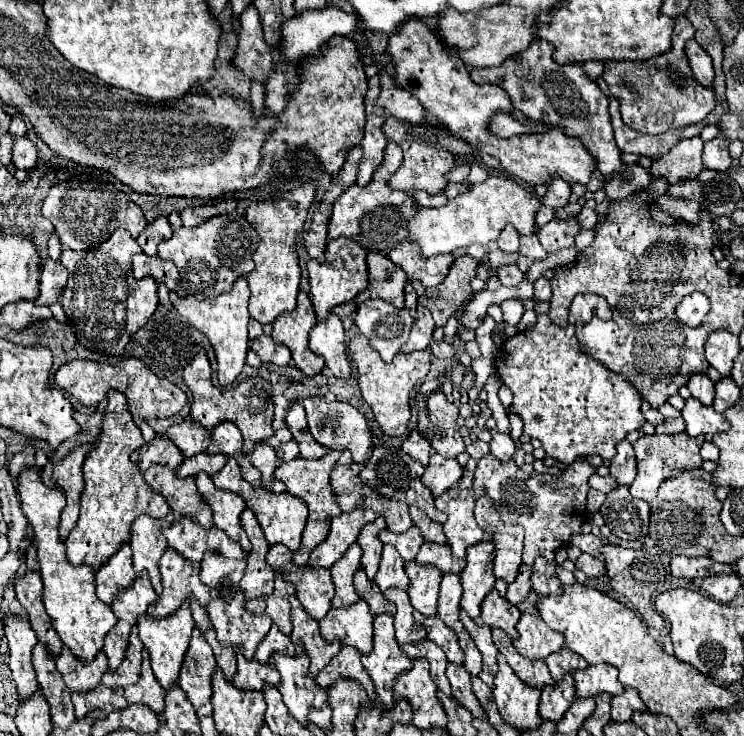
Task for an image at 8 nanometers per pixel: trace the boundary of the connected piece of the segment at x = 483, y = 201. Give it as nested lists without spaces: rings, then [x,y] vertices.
[[[492,174],[486,182],[468,188],[440,208],[418,208],[416,214],[408,220],[406,240],[416,244],[422,256],[430,258],[438,254],[450,254],[458,248],[468,248],[470,244],[486,246],[500,236],[506,224],[512,224],[522,236],[528,236],[534,232],[534,218],[540,206],[542,200],[536,198],[526,186],[502,174]]]

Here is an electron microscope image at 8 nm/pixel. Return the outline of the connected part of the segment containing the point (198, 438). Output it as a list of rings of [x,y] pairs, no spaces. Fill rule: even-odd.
[[[184,420],[182,424],[170,426],[164,436],[178,446],[184,458],[192,458],[196,454],[206,452],[210,444],[210,430],[198,428],[198,424],[192,424],[192,420]]]

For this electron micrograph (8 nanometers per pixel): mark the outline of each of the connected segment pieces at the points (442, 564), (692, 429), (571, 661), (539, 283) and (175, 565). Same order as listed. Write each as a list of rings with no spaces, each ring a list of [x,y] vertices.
[[[424,542],[414,560],[418,564],[436,566],[442,574],[460,574],[464,570],[464,566],[466,566],[466,560],[456,560],[448,552],[448,544],[440,546],[440,544],[432,544],[432,542]]]
[[[688,398],[680,414],[686,424],[684,432],[688,432],[688,436],[692,438],[700,434],[714,434],[728,430],[728,422],[724,420],[724,416],[718,414],[712,406],[700,404],[696,398]]]
[[[562,648],[560,652],[548,656],[546,660],[548,668],[550,668],[550,676],[552,680],[558,684],[566,674],[572,674],[574,670],[584,670],[588,668],[588,662],[582,656],[576,656],[574,652],[568,652],[568,648]]]
[[[540,276],[536,282],[534,282],[534,288],[536,288],[536,292],[534,292],[534,300],[550,300],[550,280],[546,280],[544,276]]]
[[[168,548],[160,560],[160,572],[162,572],[164,592],[156,600],[156,604],[148,608],[148,614],[152,618],[162,620],[172,612],[176,612],[184,602],[190,602],[192,598],[196,598],[200,606],[204,608],[208,606],[210,592],[208,588],[204,588],[204,584],[200,584],[200,578],[198,578],[200,564],[192,568],[192,564],[184,560],[184,556],[176,556],[176,552]]]

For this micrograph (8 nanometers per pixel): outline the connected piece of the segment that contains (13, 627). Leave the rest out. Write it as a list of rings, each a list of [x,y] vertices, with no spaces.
[[[10,616],[4,620],[4,624],[6,624],[6,638],[10,642],[12,678],[16,682],[20,700],[28,700],[40,688],[32,672],[32,648],[38,644],[38,638],[26,618]]]

